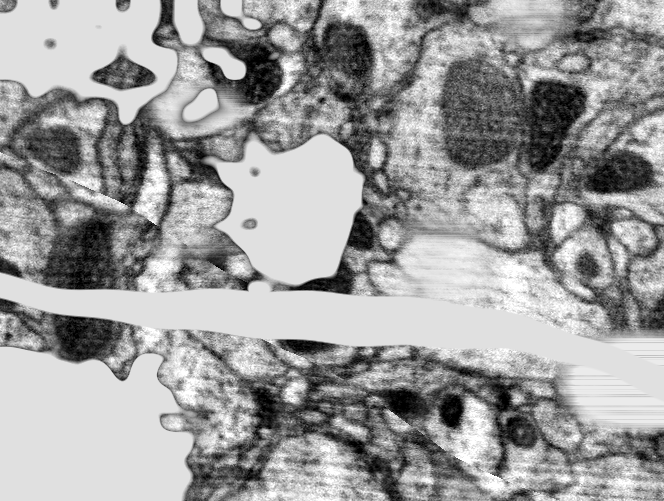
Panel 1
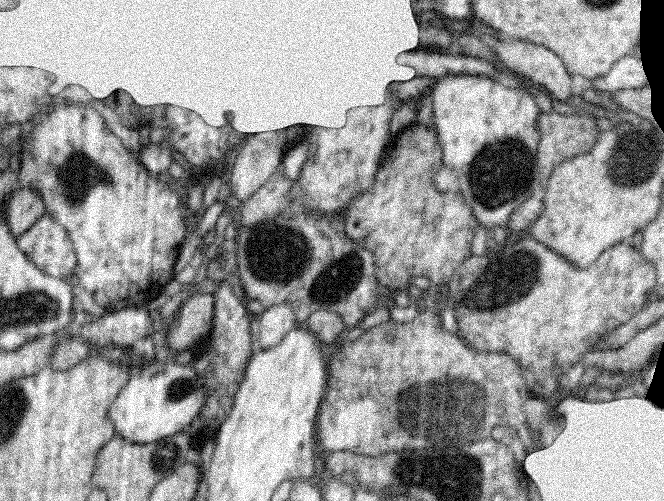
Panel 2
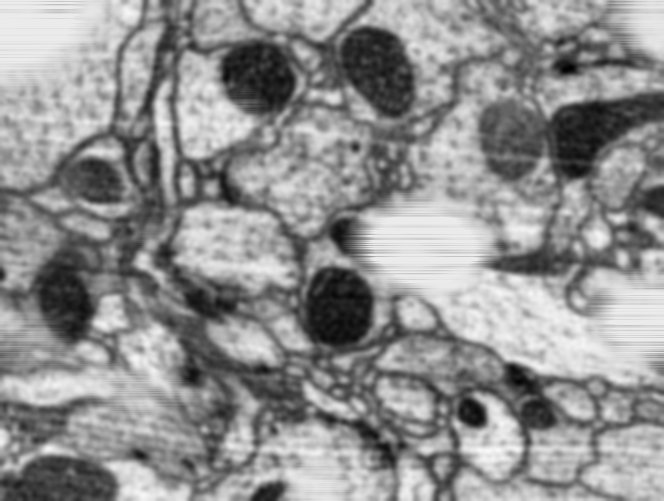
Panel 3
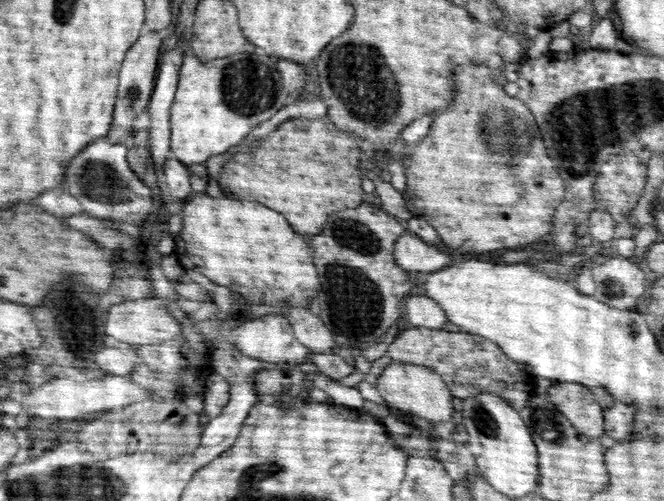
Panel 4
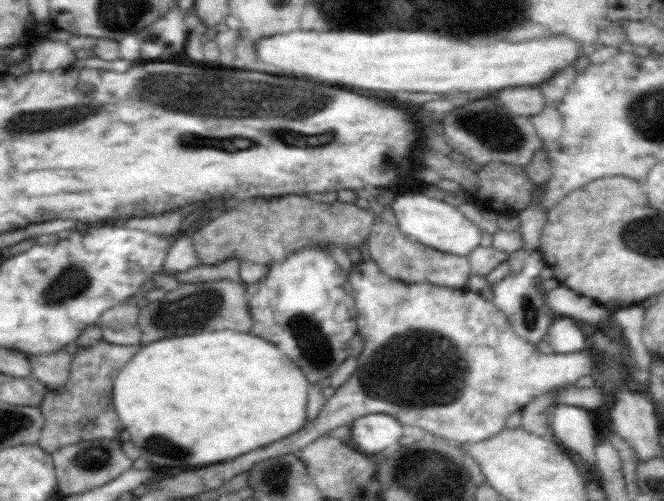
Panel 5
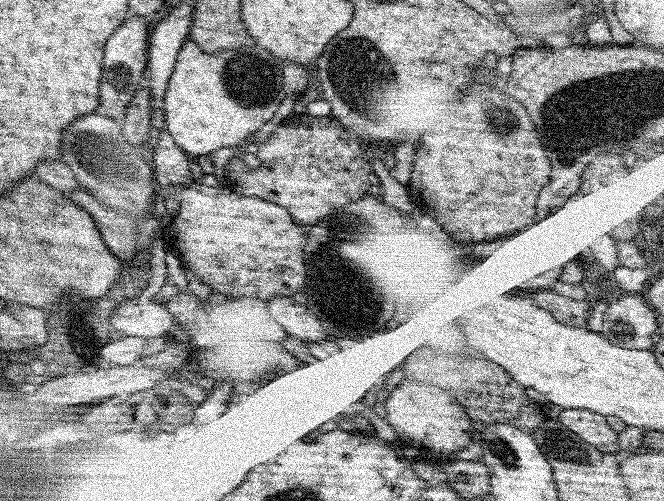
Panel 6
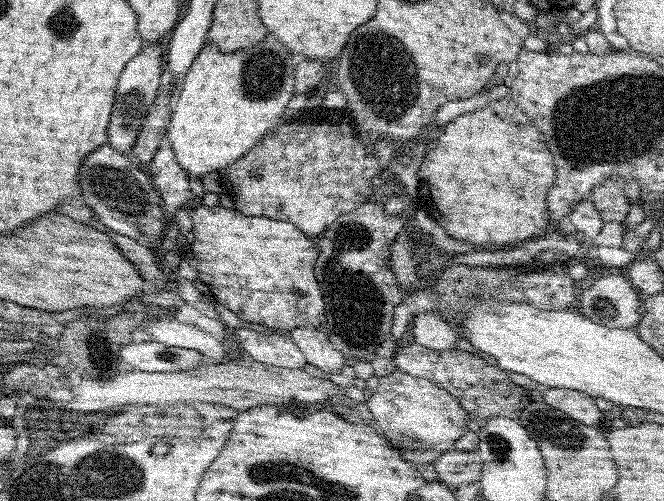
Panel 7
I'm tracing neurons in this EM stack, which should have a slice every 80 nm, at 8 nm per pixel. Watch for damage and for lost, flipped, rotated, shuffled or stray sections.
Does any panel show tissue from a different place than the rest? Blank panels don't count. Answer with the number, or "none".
5

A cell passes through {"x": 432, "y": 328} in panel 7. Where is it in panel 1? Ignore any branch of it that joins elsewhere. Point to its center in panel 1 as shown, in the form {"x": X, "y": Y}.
{"x": 392, "y": 281}

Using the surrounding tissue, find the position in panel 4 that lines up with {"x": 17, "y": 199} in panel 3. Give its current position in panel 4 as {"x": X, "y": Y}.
{"x": 12, "y": 198}

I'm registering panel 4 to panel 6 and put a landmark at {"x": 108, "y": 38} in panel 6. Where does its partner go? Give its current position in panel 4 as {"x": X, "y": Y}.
{"x": 123, "y": 65}

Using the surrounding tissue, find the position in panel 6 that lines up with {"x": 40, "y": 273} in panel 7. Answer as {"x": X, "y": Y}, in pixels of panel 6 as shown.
{"x": 33, "y": 269}

